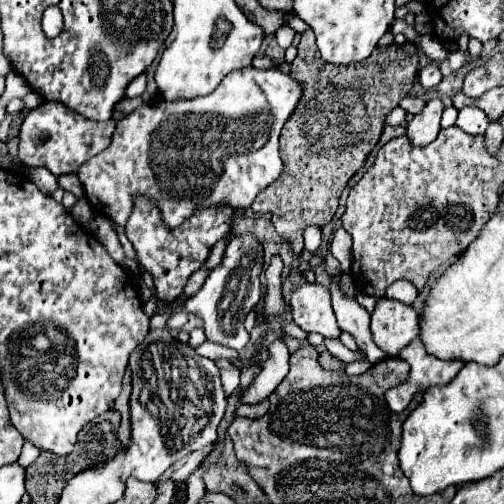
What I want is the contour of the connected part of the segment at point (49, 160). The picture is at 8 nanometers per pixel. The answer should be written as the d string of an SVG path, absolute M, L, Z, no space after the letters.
M45 101L25 115L19 131L19 159L27 167L47 167L57 177L65 173L77 173L83 161L109 145L113 131L115 121L91 121L67 109L67 105L59 101Z

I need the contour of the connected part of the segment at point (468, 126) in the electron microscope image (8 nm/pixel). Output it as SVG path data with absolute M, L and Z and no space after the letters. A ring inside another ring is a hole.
M475 105L471 107L463 107L459 111L459 117L457 117L457 127L461 127L465 133L471 133L471 135L483 135L487 125L489 125L489 117L477 109Z

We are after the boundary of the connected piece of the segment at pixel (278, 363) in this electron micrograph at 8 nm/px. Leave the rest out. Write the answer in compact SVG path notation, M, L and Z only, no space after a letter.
M275 339L269 345L269 359L263 363L261 373L255 377L251 387L243 395L243 403L259 403L283 381L289 371L289 349L283 339Z

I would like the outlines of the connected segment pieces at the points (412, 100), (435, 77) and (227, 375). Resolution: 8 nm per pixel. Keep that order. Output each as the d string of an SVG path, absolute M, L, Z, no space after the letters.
M405 97L401 103L399 103L399 107L403 107L407 113L419 113L423 107L425 107L425 101L423 99L419 99L419 97Z
M427 65L427 67L423 67L421 69L421 73L419 73L419 81L421 81L421 85L425 87L425 89L431 89L431 87L435 87L439 81L441 81L441 71L439 71L439 67L437 65Z
M231 369L231 371L221 371L221 383L225 389L225 395L229 397L237 385L239 385L239 369Z

